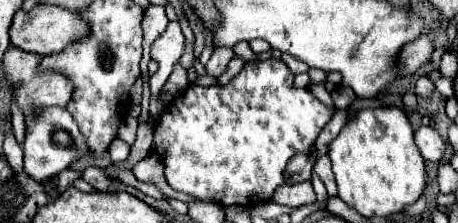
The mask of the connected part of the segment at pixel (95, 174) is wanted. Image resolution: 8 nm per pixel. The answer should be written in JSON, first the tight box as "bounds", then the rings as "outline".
{"bounds":[81,166,113,190],"outline":[[[95,166],[87,168],[87,170],[81,174],[81,178],[83,178],[85,182],[89,182],[95,190],[109,190],[109,186],[113,184],[113,178],[105,176],[105,172],[103,172],[101,168],[95,168]]]}

